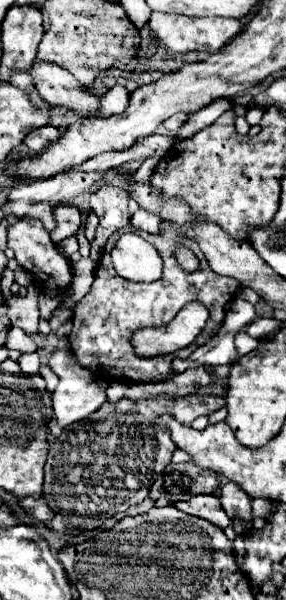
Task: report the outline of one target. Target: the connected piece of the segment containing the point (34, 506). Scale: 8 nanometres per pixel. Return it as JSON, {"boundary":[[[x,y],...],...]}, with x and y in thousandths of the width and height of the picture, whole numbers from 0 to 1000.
{"boundary":[[[136,827],[136,830],[80,830],[73,833],[73,843],[115,857],[129,867],[150,867],[150,870],[171,870],[185,863],[185,850],[171,847],[157,827]]]}

